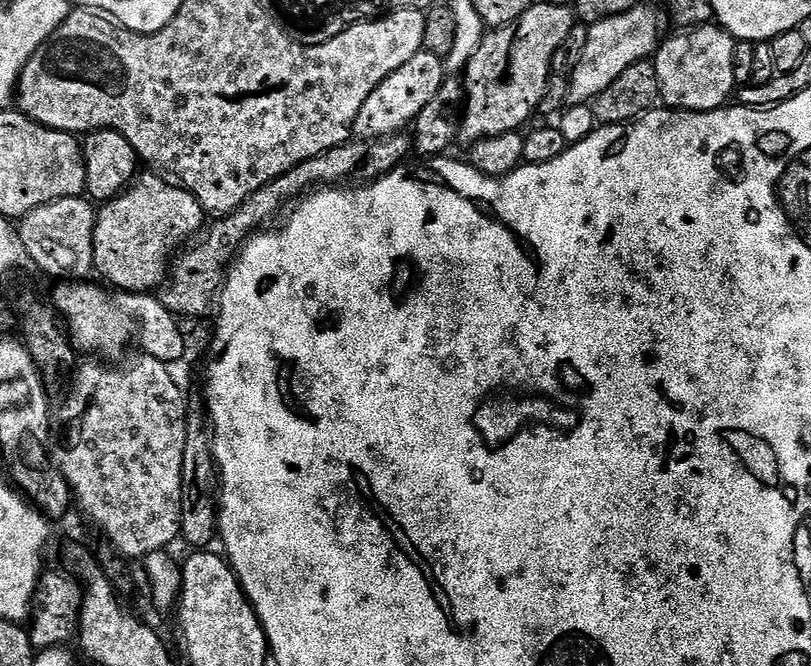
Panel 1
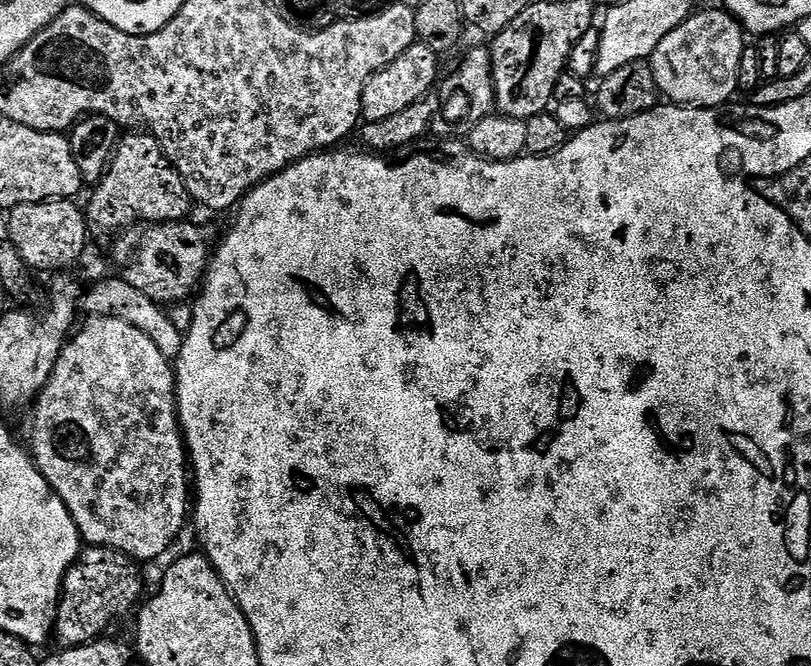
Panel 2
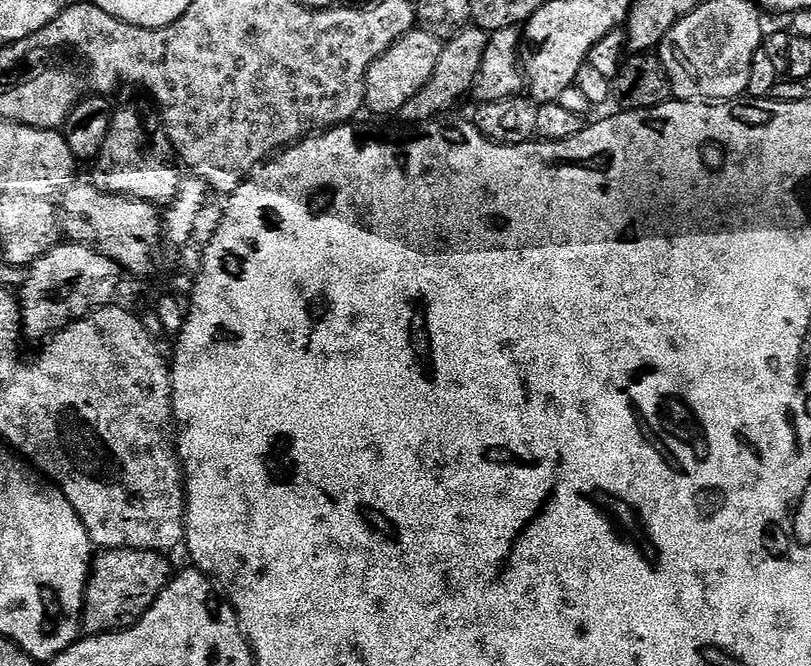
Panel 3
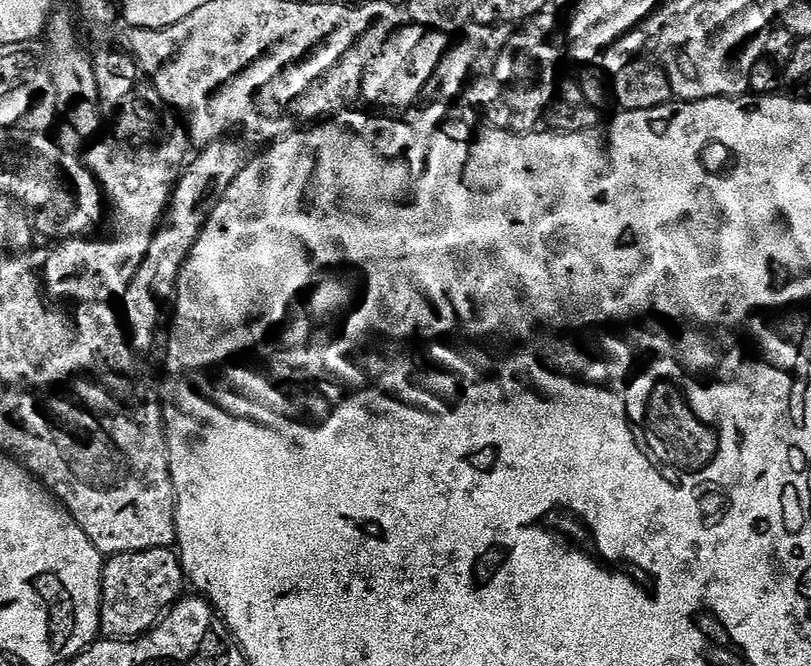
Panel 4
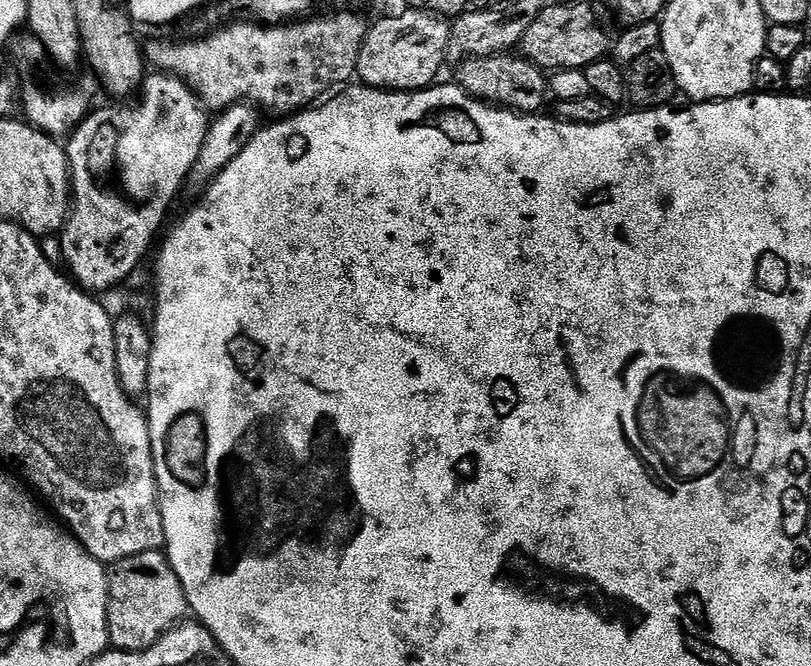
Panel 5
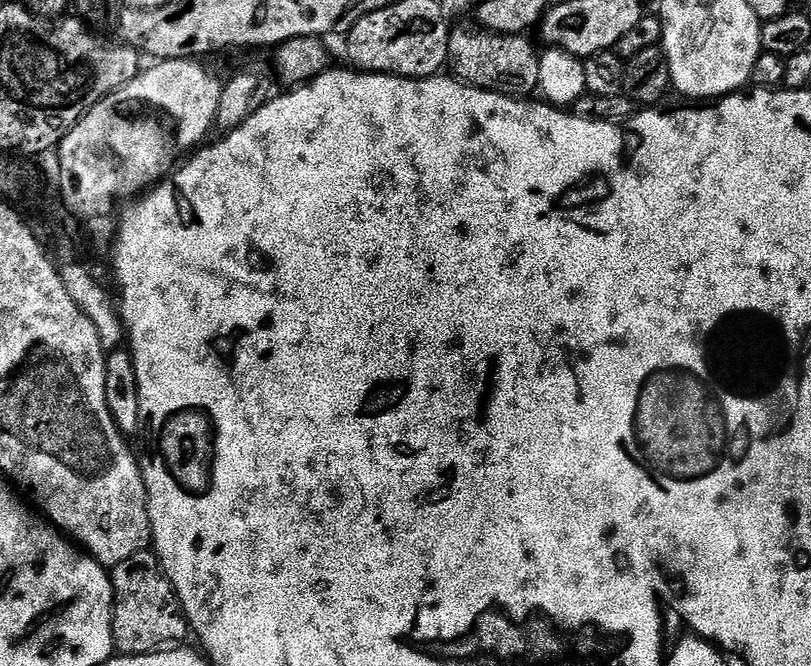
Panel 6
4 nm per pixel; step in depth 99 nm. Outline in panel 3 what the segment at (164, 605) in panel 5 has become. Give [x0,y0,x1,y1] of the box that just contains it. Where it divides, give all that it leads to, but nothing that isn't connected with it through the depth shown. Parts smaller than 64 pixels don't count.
[82,548,174,636]

